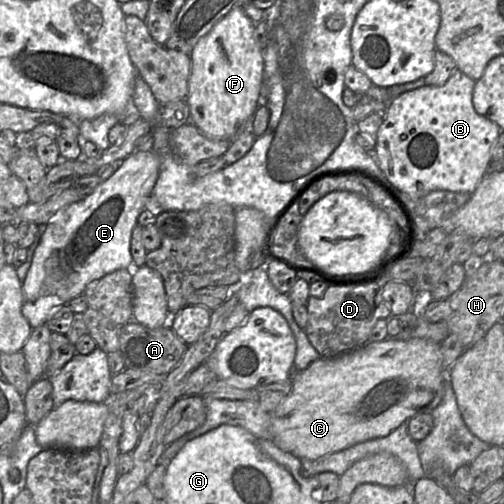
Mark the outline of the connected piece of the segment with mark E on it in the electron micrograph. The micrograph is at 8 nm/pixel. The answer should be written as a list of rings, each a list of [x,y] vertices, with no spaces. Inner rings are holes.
[[[135,151],[121,161],[115,173],[102,181],[90,194],[72,203],[49,221],[34,252],[31,266],[22,282],[22,313],[32,328],[45,324],[52,313],[83,294],[86,286],[118,269],[134,268],[130,244],[137,218],[145,209],[146,199],[152,194],[160,169],[160,159],[153,151]]]

